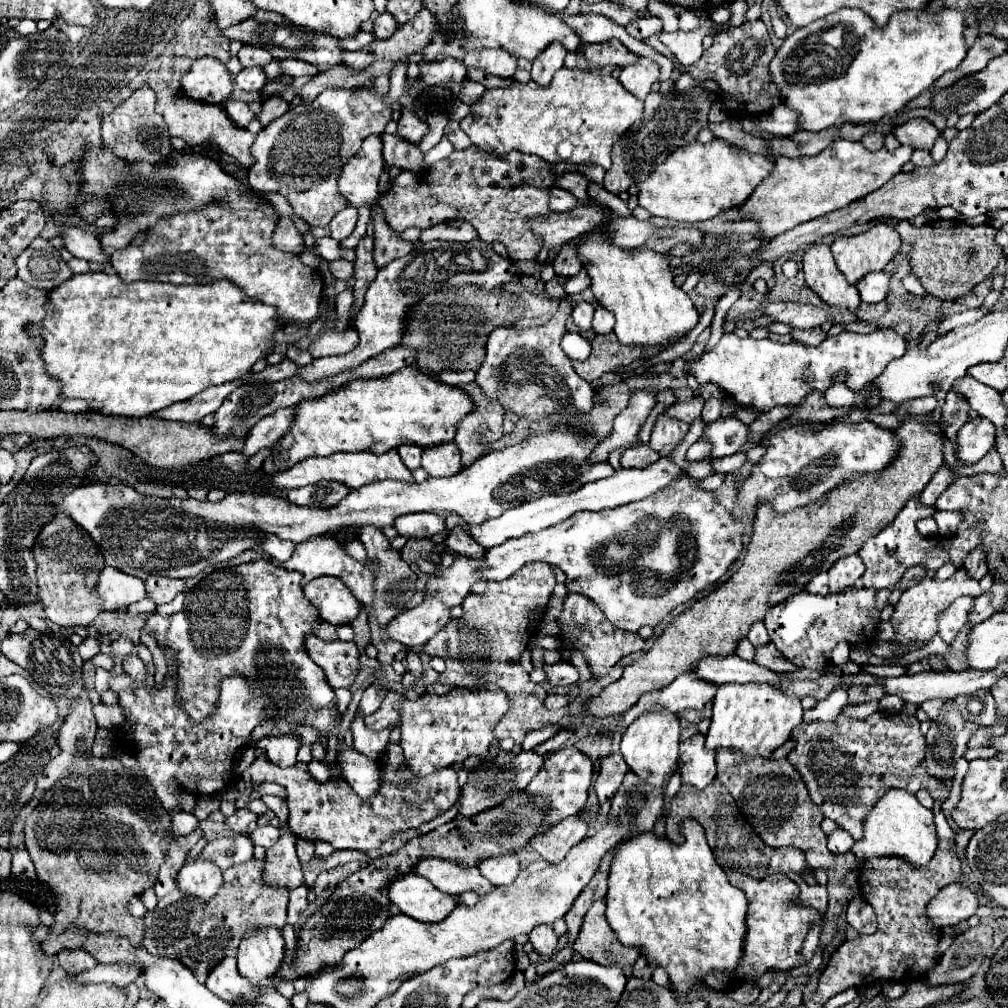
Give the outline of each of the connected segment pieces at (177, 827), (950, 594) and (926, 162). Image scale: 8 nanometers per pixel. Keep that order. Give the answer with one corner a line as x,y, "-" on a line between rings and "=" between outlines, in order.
178,810
178,812
170,812
172,818
172,826
170,826
170,836
180,836
180,834
190,834
196,826
198,820
194,814
=
958,568
956,570
956,574
954,576
950,576
948,580
944,580
944,582
938,582
938,580
934,580
934,578
928,578
928,580
924,580
924,582
920,582
920,584
916,584
916,586
912,586
912,588
908,588
902,596
900,596
900,600
898,600
898,604
894,606
894,616
892,616
892,626
894,626
894,630
896,630
896,636
894,636
894,644
898,646
898,650
894,652
894,656
892,658
902,658
908,650
906,650
906,646
910,644
910,642
930,642
932,640
932,636
938,632
938,614
940,612
944,612
958,596
980,596
982,594
982,590
980,590
980,584
976,582
976,580
972,580
968,574
966,574
966,570
964,568
=
914,150
910,162
912,162
914,166
932,166
932,164
934,164
930,152
926,152
926,150

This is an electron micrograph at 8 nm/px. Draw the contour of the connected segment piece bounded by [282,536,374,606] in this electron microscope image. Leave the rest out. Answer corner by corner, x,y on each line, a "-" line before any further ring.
318,536
314,540
306,540
306,542
298,544
296,550
294,550
294,556
290,560
282,562
282,566
286,570
298,570
298,572
302,572
302,576
304,576
302,578
302,586
308,584
310,580
318,578
318,576
336,576
336,578
340,578
356,594
356,598
364,606
374,604
374,574
364,564
360,564
358,560
354,560
352,556
348,556
346,550
342,548
342,544
336,542
334,538

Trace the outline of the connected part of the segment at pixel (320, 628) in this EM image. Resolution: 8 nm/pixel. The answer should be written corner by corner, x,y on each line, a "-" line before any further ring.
320,622
320,624
316,624
314,630
316,630
316,636
320,636
322,640
328,640
328,642
338,638
338,636
336,636
336,626
332,626
332,624
328,624
328,622

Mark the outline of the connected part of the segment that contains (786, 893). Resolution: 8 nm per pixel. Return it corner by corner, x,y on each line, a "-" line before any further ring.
726,870
730,884
738,886
746,896
748,896
748,934
746,934
746,944
744,944
744,958
734,972
734,976
746,978
746,980
756,980
770,968
778,970
790,970
800,964
800,948
802,942
810,930
808,922
818,922
820,914
814,908
804,908
792,900
798,900
798,886
792,882
786,874
778,872
772,878
764,880
754,880
748,876
742,876
740,872

